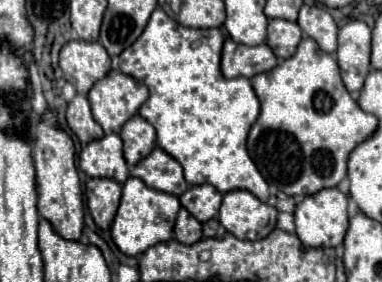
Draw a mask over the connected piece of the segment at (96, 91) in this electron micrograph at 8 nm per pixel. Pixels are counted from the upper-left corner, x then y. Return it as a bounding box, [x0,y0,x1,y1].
[89,71,149,133]

